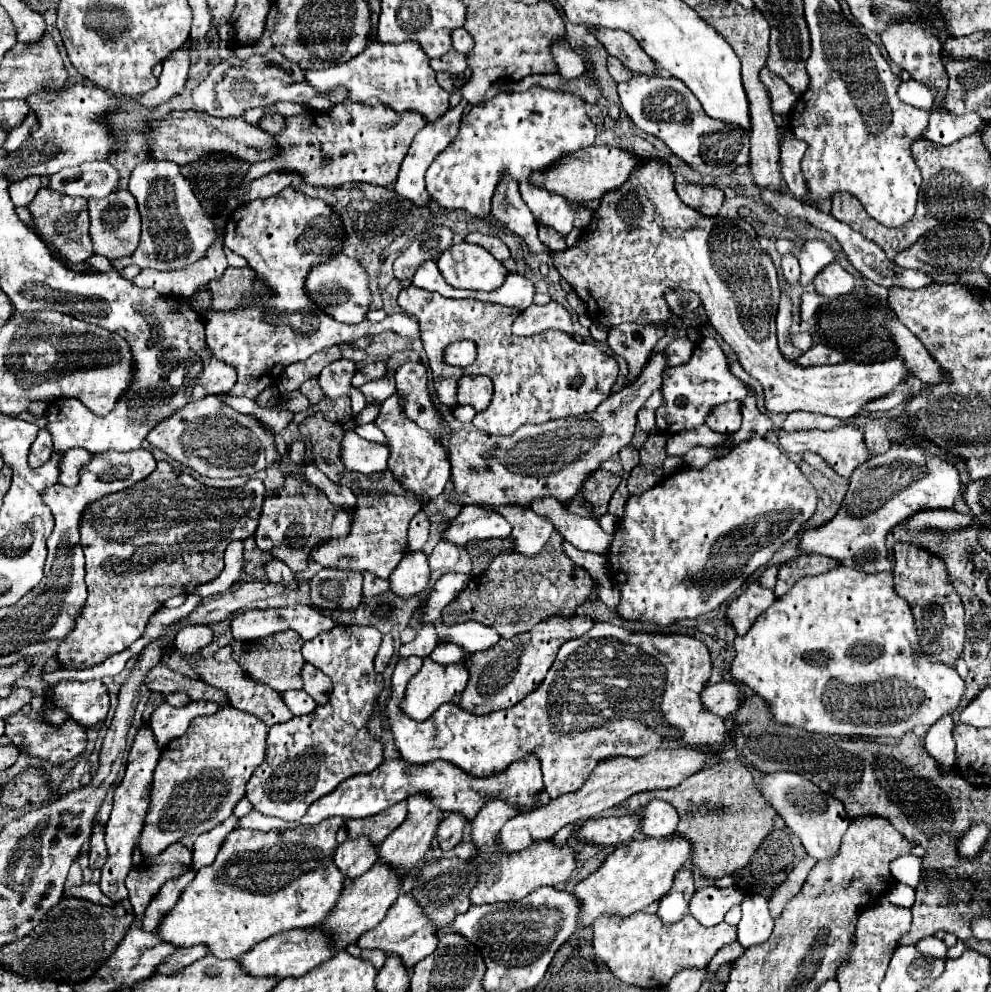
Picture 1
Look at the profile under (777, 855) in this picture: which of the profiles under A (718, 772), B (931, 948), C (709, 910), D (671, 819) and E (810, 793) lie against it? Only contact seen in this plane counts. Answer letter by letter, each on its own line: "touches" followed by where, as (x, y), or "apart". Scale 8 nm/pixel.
A: touches (757, 848)
B: apart
C: touches (739, 889)
D: apart
E: touches (793, 833)

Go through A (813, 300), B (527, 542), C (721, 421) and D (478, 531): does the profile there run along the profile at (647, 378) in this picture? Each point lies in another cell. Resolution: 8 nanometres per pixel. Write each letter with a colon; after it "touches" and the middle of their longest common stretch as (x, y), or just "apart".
A: apart
B: touches (513, 505)
C: apart
D: touches (472, 504)

